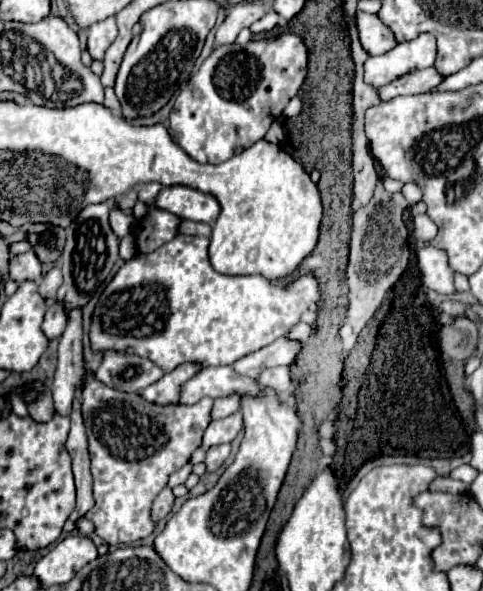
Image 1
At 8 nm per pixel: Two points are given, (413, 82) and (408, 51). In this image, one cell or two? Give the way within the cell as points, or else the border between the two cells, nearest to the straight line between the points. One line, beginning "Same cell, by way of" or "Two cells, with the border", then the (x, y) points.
Two cells, with the border (377, 88), (399, 79), (402, 75), (407, 75), (420, 69), (429, 69), (434, 66)

